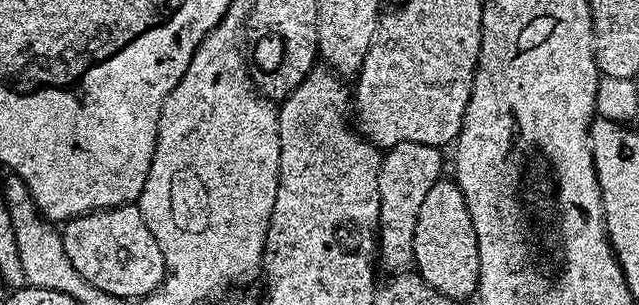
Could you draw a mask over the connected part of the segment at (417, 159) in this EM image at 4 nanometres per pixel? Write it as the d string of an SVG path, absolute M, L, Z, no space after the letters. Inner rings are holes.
M404 141L389 148L382 156L378 178L380 209L376 232L378 231L378 247L382 250L382 263L387 267L387 272L402 273L413 264L416 217L420 217L420 205L424 202L428 189L432 189L432 185L443 178L442 154L439 148L432 145Z

